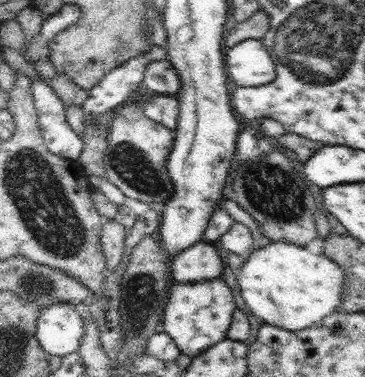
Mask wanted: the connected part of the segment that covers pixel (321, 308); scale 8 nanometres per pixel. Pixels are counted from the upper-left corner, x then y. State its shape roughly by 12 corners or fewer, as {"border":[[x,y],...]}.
{"border":[[272,241],[236,274],[252,314],[292,332],[340,310],[344,270]]}

